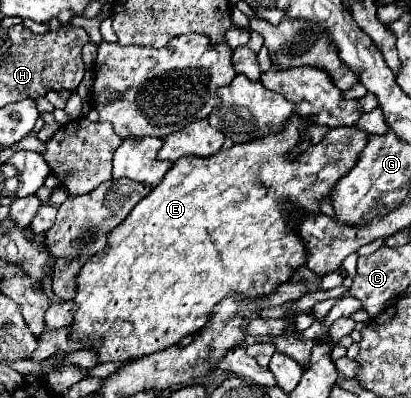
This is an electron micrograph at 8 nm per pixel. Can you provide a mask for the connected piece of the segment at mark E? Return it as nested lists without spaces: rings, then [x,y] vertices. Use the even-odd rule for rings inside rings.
[[[293,114],[291,120],[285,122],[283,130],[271,134],[271,136],[263,136],[259,140],[251,140],[251,142],[243,142],[243,144],[233,144],[229,150],[219,150],[217,154],[209,156],[209,158],[199,158],[193,154],[187,154],[183,158],[179,158],[173,168],[167,172],[167,176],[161,180],[159,186],[155,186],[151,190],[151,194],[147,198],[143,198],[127,216],[127,220],[115,228],[115,232],[111,232],[111,236],[107,238],[107,248],[101,254],[95,254],[93,258],[87,260],[87,264],[83,266],[79,278],[77,278],[77,296],[75,296],[75,304],[79,306],[75,312],[75,320],[71,326],[71,338],[81,336],[81,340],[85,344],[95,346],[93,350],[99,354],[101,362],[111,362],[111,360],[127,360],[127,358],[143,358],[149,356],[157,350],[165,350],[173,344],[177,344],[181,338],[195,334],[199,330],[205,328],[205,324],[209,322],[209,318],[213,316],[213,308],[227,296],[233,294],[241,294],[241,298],[245,296],[265,296],[269,292],[273,292],[279,284],[287,282],[293,272],[297,268],[301,268],[307,262],[307,248],[303,244],[303,240],[299,238],[299,234],[289,226],[289,218],[285,216],[285,204],[291,204],[291,208],[295,212],[303,212],[303,214],[317,214],[319,210],[319,202],[329,198],[333,192],[333,184],[335,180],[339,180],[341,176],[347,176],[347,172],[353,168],[353,164],[359,160],[361,150],[367,146],[367,138],[369,134],[359,130],[359,128],[331,128],[323,140],[315,146],[309,146],[307,150],[299,152],[297,156],[289,156],[295,146],[303,140],[301,132],[307,130],[311,124],[315,122],[315,118],[303,118],[299,114]]]

